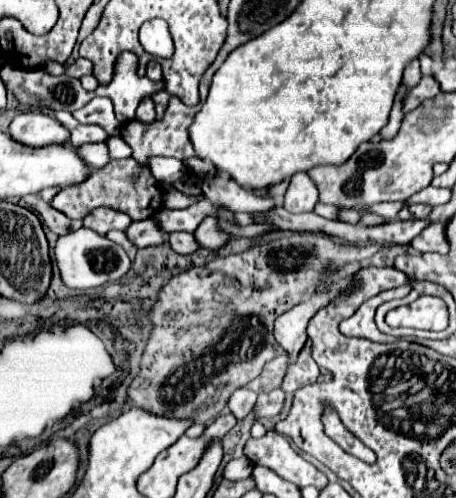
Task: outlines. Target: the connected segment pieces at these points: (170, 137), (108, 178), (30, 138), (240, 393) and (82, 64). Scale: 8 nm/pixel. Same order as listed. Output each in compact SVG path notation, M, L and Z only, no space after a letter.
M209 83L201 89L201 103L197 107L187 107L177 97L171 97L171 101L167 105L167 111L165 111L165 117L161 121L155 121L155 123L147 125L147 123L141 123L141 121L133 119L129 123L123 123L119 135L133 149L131 157L137 159L137 163L141 163L141 167L149 167L151 157L173 157L173 159L179 159L179 161L187 161L191 157L197 157L195 151L193 151L191 139L189 139L189 127L191 127L197 111L201 109L201 105L205 103L207 91L209 91Z
M115 159L115 161L109 161L105 167L91 171L89 179L85 179L85 183L79 183L73 187L63 187L51 203L53 203L53 207L63 211L71 219L83 219L95 207L105 205L105 207L127 213L133 221L141 221L161 209L161 201L157 205L153 203L153 197L157 193L161 195L161 187L157 187L157 181L153 179L153 175L147 169L139 169L139 165L133 159Z
M41 111L19 113L11 125L9 135L17 143L25 143L27 147L47 147L53 143L71 143L69 131L51 115Z
M237 389L237 391L231 395L227 407L229 407L231 413L241 421L241 419L245 419L245 415L251 413L251 409L255 407L255 401L257 401L257 395L255 395L253 391L249 391L249 389Z
M79 57L75 63L65 65L65 67L63 67L63 73L69 75L69 77L75 77L75 79L79 79L79 77L83 77L83 75L91 75L91 73L93 73L93 63L91 63L89 59Z

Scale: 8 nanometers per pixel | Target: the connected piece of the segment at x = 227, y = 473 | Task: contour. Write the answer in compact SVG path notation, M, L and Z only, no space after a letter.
M239 457L239 459L231 459L223 471L223 477L225 479L231 479L231 481L239 481L239 479L247 479L251 475L251 469L253 465L249 463L247 457Z

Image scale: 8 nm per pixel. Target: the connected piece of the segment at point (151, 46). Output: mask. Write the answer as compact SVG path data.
M163 19L145 21L139 31L139 41L151 55L171 55L171 46L174 46L167 23Z

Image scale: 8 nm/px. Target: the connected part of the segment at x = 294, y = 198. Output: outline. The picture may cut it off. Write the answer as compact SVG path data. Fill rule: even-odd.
M297 173L291 177L291 183L287 187L285 193L285 201L283 207L291 213L303 213L303 211L313 211L315 203L317 203L319 195L317 195L317 187L315 183L309 179L307 173Z

